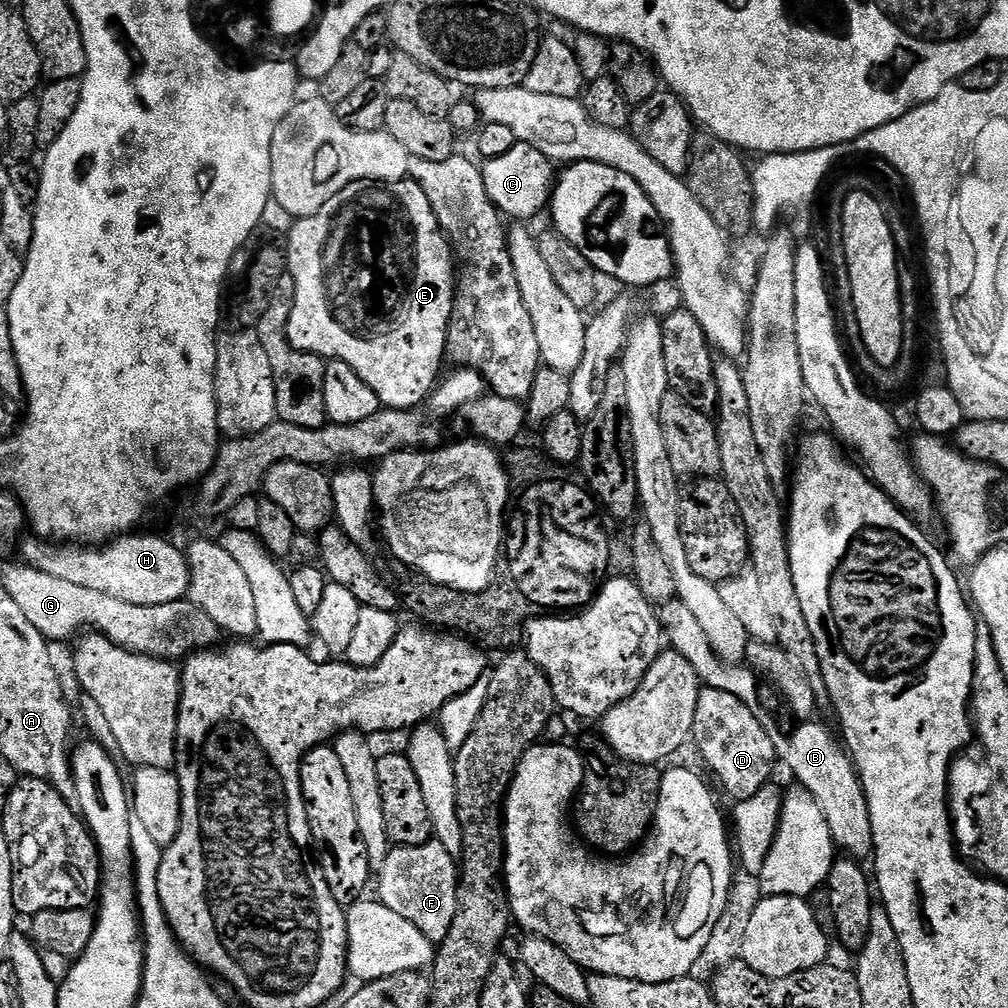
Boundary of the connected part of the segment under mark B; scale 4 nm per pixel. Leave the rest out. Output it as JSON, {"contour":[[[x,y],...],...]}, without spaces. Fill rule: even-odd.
{"contour":[[[801,723],[800,729],[782,744],[782,764],[796,775],[795,783],[805,788],[818,802],[818,806],[822,806],[822,814],[826,814],[826,822],[830,826],[833,845],[857,862],[867,861],[867,856],[869,859],[873,855],[872,827],[860,776],[837,733],[835,736],[826,725],[816,723]]]}

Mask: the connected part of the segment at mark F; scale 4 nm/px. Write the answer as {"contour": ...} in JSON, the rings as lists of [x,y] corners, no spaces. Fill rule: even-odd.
{"contour":[[[435,838],[422,846],[396,846],[389,851],[384,865],[378,870],[378,880],[380,876],[380,893],[378,899],[381,904],[385,904],[394,914],[402,914],[406,922],[414,922],[426,938],[434,942],[442,941],[446,934],[450,934],[450,926],[454,922],[456,913],[456,890],[458,887],[458,860],[452,856],[446,846],[442,846]]]}

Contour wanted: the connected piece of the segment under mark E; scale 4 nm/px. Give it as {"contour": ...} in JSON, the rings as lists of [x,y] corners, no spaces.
{"contour":[[[411,178],[403,180],[359,180],[346,190],[334,194],[322,210],[318,210],[313,216],[302,216],[295,221],[292,231],[286,236],[286,251],[288,254],[288,272],[294,278],[296,297],[294,298],[294,310],[290,314],[288,323],[288,337],[290,342],[298,350],[313,352],[315,356],[323,356],[325,361],[341,360],[346,362],[378,394],[381,405],[384,408],[406,408],[416,410],[420,403],[431,397],[438,381],[441,379],[440,367],[446,364],[446,349],[448,346],[448,323],[452,317],[452,307],[456,301],[457,273],[454,271],[454,253],[452,245],[444,231],[440,229],[440,220],[434,214],[430,206],[430,198]]]}

